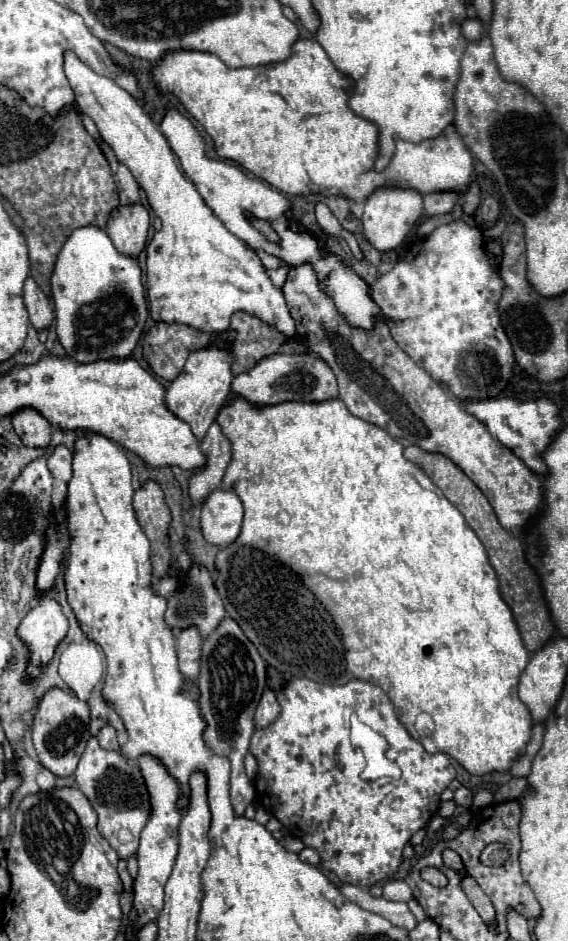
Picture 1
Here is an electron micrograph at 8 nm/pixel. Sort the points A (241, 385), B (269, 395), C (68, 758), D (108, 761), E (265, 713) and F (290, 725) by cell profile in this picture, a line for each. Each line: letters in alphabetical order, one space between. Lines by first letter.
A B
C
D
E
F

